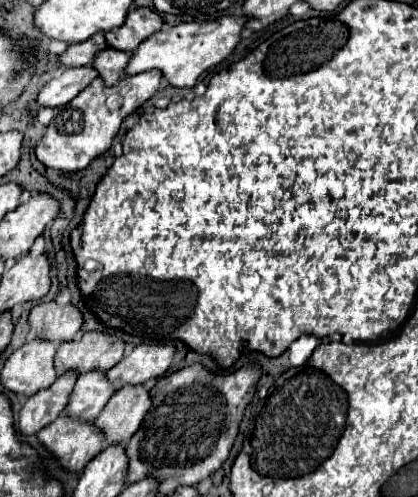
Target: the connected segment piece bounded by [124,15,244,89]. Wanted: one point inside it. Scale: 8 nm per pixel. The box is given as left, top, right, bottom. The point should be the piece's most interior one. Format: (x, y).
(183, 52)

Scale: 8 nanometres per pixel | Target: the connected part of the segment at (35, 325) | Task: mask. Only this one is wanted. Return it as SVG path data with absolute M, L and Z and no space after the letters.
M50 301L32 307L28 323L38 339L52 343L66 343L78 337L78 331L82 327L82 315L72 305L60 307L54 301Z

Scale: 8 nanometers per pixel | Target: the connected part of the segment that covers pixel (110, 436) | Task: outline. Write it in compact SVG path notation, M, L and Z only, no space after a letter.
M144 385L122 387L116 391L100 417L94 421L94 427L100 429L106 437L106 445L126 443L138 431L146 411L150 409L150 395Z

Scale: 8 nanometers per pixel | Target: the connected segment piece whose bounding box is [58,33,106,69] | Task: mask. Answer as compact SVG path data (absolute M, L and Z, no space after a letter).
M98 33L98 35L90 37L84 43L76 43L76 45L66 47L66 51L58 57L58 63L64 69L68 69L68 67L86 67L86 65L90 65L90 59L94 59L94 55L102 49L106 49L104 33Z

